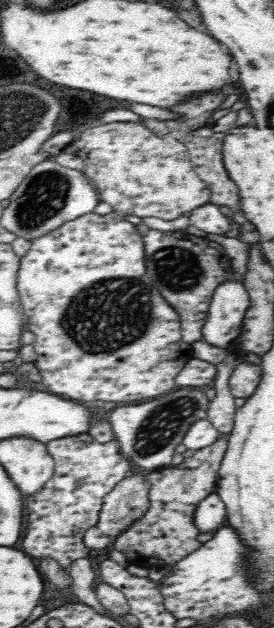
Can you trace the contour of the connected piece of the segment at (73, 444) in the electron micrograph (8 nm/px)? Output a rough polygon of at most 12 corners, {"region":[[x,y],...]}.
{"region":[[116,439],[49,441],[21,547],[67,569],[133,463]]}

